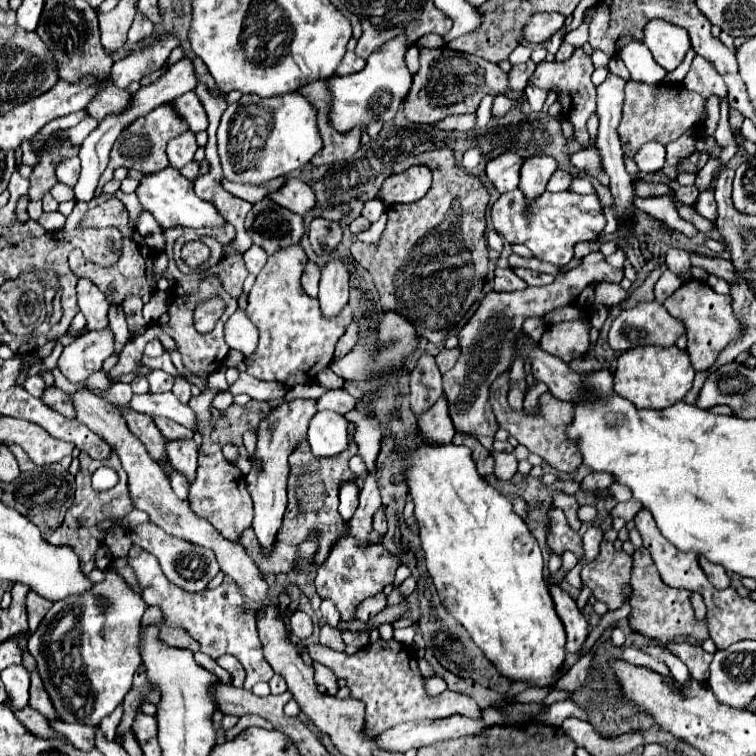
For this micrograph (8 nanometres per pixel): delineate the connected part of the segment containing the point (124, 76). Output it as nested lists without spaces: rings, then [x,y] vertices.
[[[166,36],[160,42],[152,44],[150,48],[142,48],[138,52],[114,62],[110,80],[121,89],[126,89],[126,86],[134,80],[140,82],[142,76],[152,74],[154,70],[162,68],[164,62],[168,60],[172,48],[176,48],[176,46],[178,46],[178,38]]]

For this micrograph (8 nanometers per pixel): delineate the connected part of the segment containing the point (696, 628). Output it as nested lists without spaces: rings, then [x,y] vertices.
[[[638,548],[632,554],[632,598],[630,598],[630,606],[632,612],[628,616],[628,626],[632,628],[632,632],[638,632],[650,640],[660,642],[662,646],[674,640],[694,640],[694,642],[704,642],[708,638],[708,630],[704,622],[696,622],[694,620],[694,610],[692,610],[692,602],[690,602],[690,592],[682,590],[682,588],[670,588],[662,582],[654,560],[650,556],[650,552],[646,548]]]

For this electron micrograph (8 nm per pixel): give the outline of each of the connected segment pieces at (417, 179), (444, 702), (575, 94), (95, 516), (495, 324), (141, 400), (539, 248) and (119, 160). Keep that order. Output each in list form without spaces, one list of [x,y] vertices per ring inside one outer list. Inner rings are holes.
[[[412,166],[406,172],[388,176],[380,186],[380,200],[384,204],[396,202],[416,202],[420,200],[432,182],[432,172],[426,166]]]
[[[378,640],[374,644],[368,644],[360,648],[356,654],[346,654],[338,652],[330,646],[324,644],[310,644],[308,654],[314,662],[320,662],[328,666],[336,678],[346,680],[346,686],[350,690],[350,698],[362,700],[366,704],[366,722],[362,732],[366,736],[378,736],[390,726],[416,720],[416,718],[448,718],[454,712],[460,712],[460,715],[468,718],[477,719],[482,716],[482,710],[470,696],[462,692],[452,692],[444,690],[442,694],[428,696],[424,690],[422,674],[416,664],[416,650],[408,648],[406,644],[400,644],[396,640]]]
[[[576,48],[572,58],[566,60],[566,62],[540,62],[536,66],[536,70],[532,72],[530,80],[528,80],[536,88],[542,88],[542,90],[546,91],[556,90],[558,104],[562,106],[562,116],[572,122],[574,140],[580,146],[588,146],[590,144],[590,136],[586,132],[586,120],[596,110],[596,88],[594,88],[590,76],[592,76],[592,60],[582,48]]]
[[[112,450],[112,454],[110,454],[106,460],[94,460],[94,458],[90,458],[86,452],[80,452],[78,458],[80,458],[80,472],[76,474],[74,504],[68,508],[68,512],[66,512],[66,516],[64,516],[64,522],[48,536],[48,540],[50,540],[50,544],[70,544],[70,546],[74,546],[76,552],[78,552],[78,558],[80,558],[80,562],[82,562],[82,570],[84,570],[86,574],[90,574],[90,572],[96,568],[96,564],[94,564],[94,554],[96,554],[96,550],[104,544],[104,538],[106,538],[106,534],[108,534],[108,528],[102,530],[100,524],[102,524],[104,520],[112,520],[112,522],[114,522],[112,528],[118,528],[120,522],[124,520],[124,516],[134,510],[134,500],[132,500],[130,494],[128,494],[128,478],[126,478],[126,472],[124,472],[124,468],[122,468],[122,464],[120,464],[120,458],[118,458],[118,454],[116,454],[114,450]],[[98,466],[112,466],[112,468],[118,472],[120,480],[118,480],[118,484],[116,484],[114,488],[104,490],[104,492],[92,490],[92,486],[90,486],[90,476],[92,476],[92,472],[94,472]]]
[[[592,252],[581,260],[580,266],[560,274],[554,284],[546,284],[540,288],[524,288],[520,292],[508,292],[508,294],[500,294],[500,292],[490,292],[482,298],[478,310],[474,312],[474,316],[466,322],[466,326],[458,332],[458,340],[460,340],[460,348],[462,354],[456,362],[456,366],[446,372],[442,376],[442,386],[444,386],[444,394],[450,402],[450,418],[456,426],[458,432],[466,432],[476,436],[484,448],[488,448],[496,458],[496,468],[494,474],[498,478],[512,478],[516,474],[516,456],[498,456],[498,452],[494,452],[492,442],[494,442],[494,434],[498,430],[498,422],[492,414],[492,406],[488,402],[488,390],[490,384],[496,380],[498,374],[506,372],[512,366],[514,360],[514,336],[522,330],[522,322],[528,316],[544,316],[546,312],[560,308],[560,306],[572,306],[580,292],[590,284],[590,282],[605,281],[608,283],[619,284],[624,277],[624,270],[612,268],[602,252]]]
[[[172,392],[134,394],[130,400],[130,408],[134,408],[136,412],[150,414],[150,416],[166,416],[186,428],[196,428],[196,416],[192,408],[180,404]]]
[[[520,188],[502,194],[490,208],[492,226],[506,242],[518,242],[532,250],[534,258],[566,266],[574,258],[574,246],[598,238],[606,226],[602,204],[598,196],[584,196],[576,192],[548,192],[544,190],[538,198],[528,200]]]
[[[172,104],[158,106],[148,116],[134,120],[134,124],[130,124],[130,128],[126,128],[126,132],[122,132],[122,136],[116,140],[116,144],[112,148],[112,162],[106,168],[106,180],[112,178],[112,172],[118,166],[136,168],[140,172],[158,172],[158,170],[166,168],[168,166],[168,158],[166,158],[168,140],[184,134],[186,130],[188,130],[188,122],[174,110]]]

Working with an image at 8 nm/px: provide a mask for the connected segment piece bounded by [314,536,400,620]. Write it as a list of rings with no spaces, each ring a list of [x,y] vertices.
[[[342,536],[334,544],[334,548],[330,550],[328,560],[316,572],[316,582],[314,582],[316,584],[316,592],[318,592],[320,598],[334,602],[334,606],[338,608],[342,620],[352,620],[354,608],[364,598],[382,592],[384,586],[390,584],[390,566],[392,566],[392,580],[394,580],[394,572],[400,566],[400,560],[394,558],[380,542],[378,544],[370,544],[370,548],[366,548],[366,552],[362,552],[354,544],[354,538]]]

